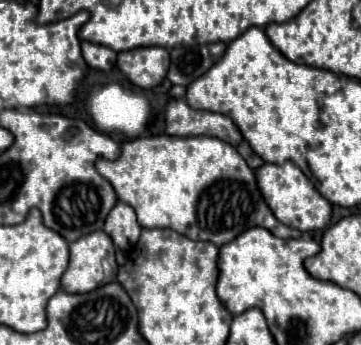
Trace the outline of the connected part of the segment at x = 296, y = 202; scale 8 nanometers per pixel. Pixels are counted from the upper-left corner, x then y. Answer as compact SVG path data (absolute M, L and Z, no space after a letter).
M290 161L282 165L264 163L258 169L254 169L258 179L258 191L262 191L262 197L274 217L294 229L300 229L302 233L314 233L318 229L324 229L330 221L330 203L316 191L316 187L308 181L308 177Z

